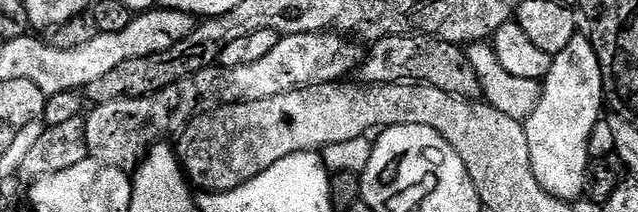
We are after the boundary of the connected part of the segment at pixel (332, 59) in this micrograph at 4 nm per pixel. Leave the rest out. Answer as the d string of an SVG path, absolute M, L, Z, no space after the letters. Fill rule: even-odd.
M332 30L282 36L271 52L252 64L234 67L215 64L206 67L193 75L198 88L199 105L204 106L216 100L224 106L237 105L239 102L266 100L308 87L339 83L347 79L348 74L353 75L366 58L364 50L362 52L354 46L343 48L341 38L339 33Z

